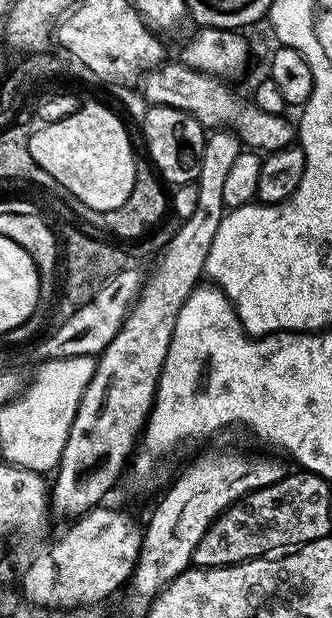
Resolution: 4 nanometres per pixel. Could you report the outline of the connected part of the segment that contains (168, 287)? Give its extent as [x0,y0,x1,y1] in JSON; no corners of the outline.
[51,129,242,519]

